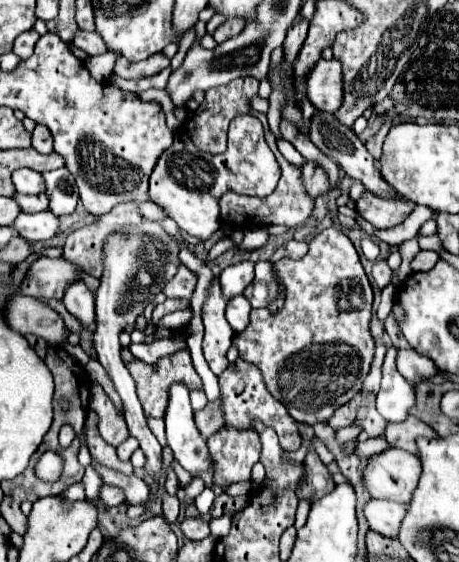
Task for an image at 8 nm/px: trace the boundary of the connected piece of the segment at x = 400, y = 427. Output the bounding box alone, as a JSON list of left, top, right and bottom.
[385,416,439,454]

